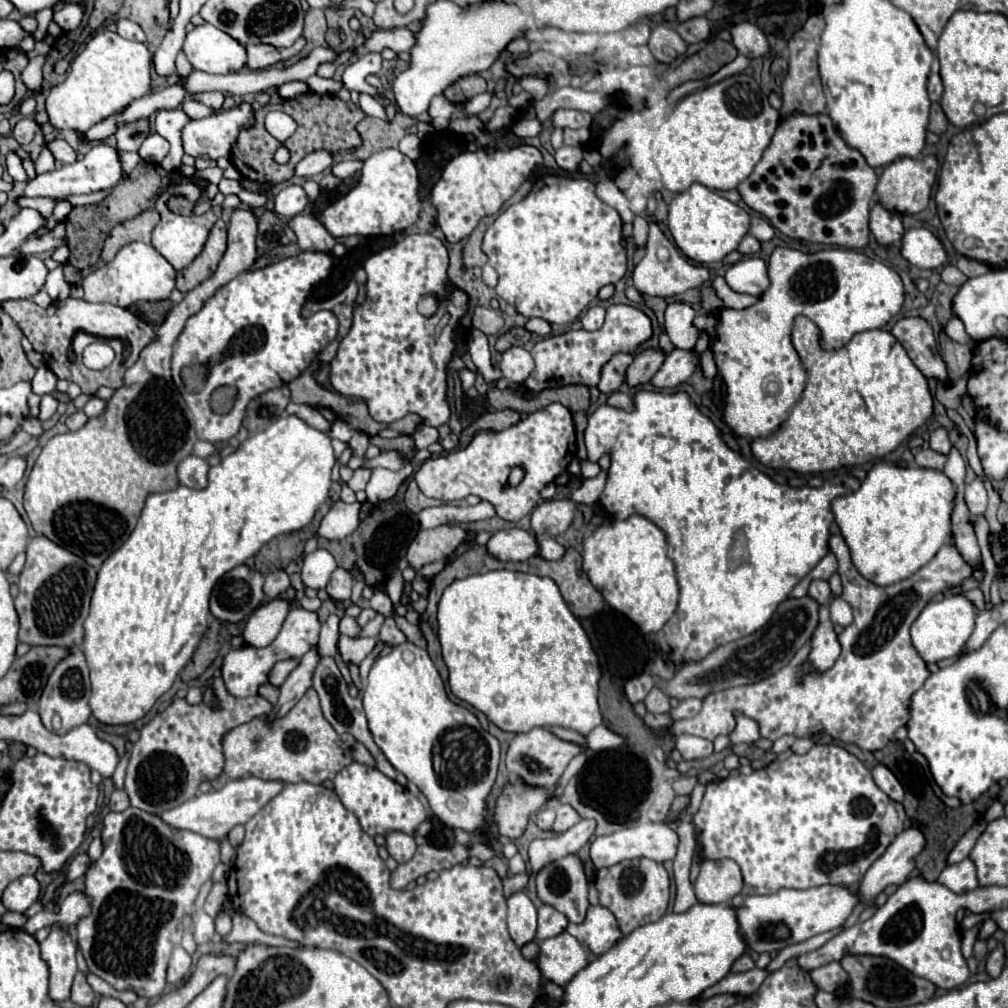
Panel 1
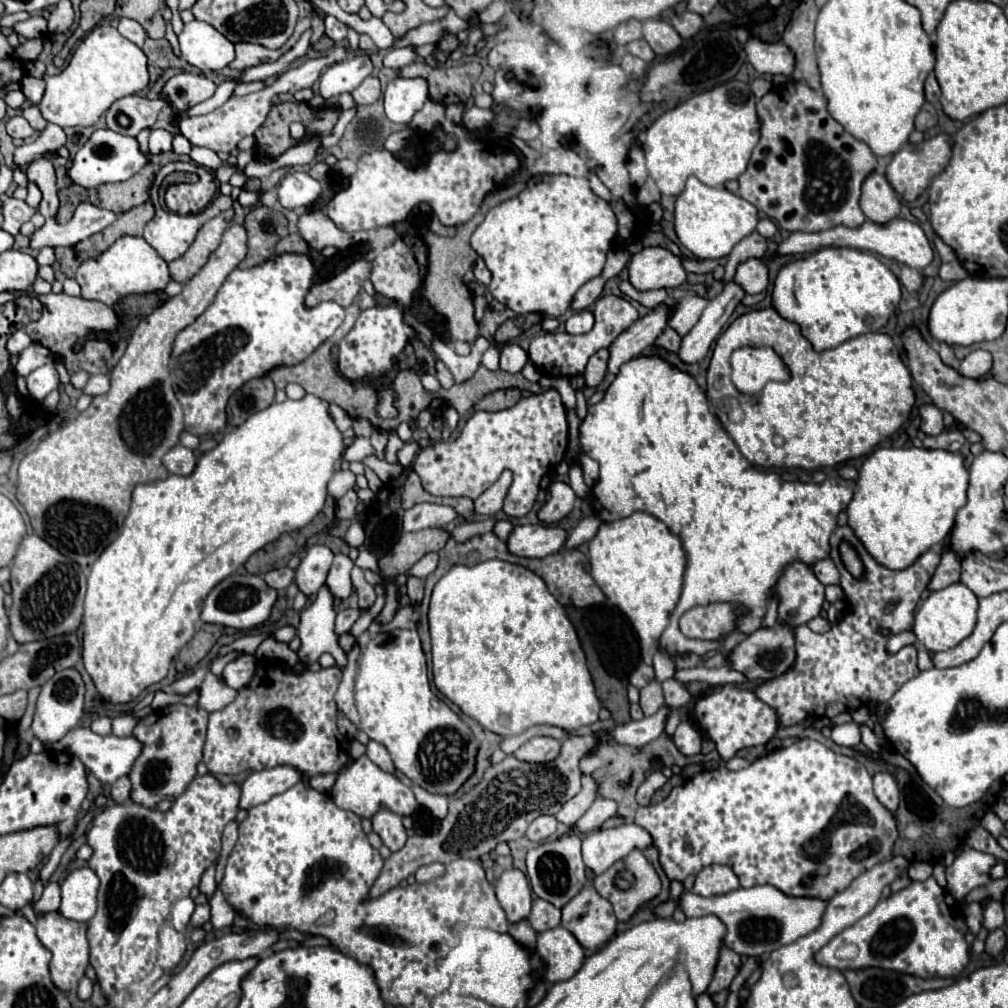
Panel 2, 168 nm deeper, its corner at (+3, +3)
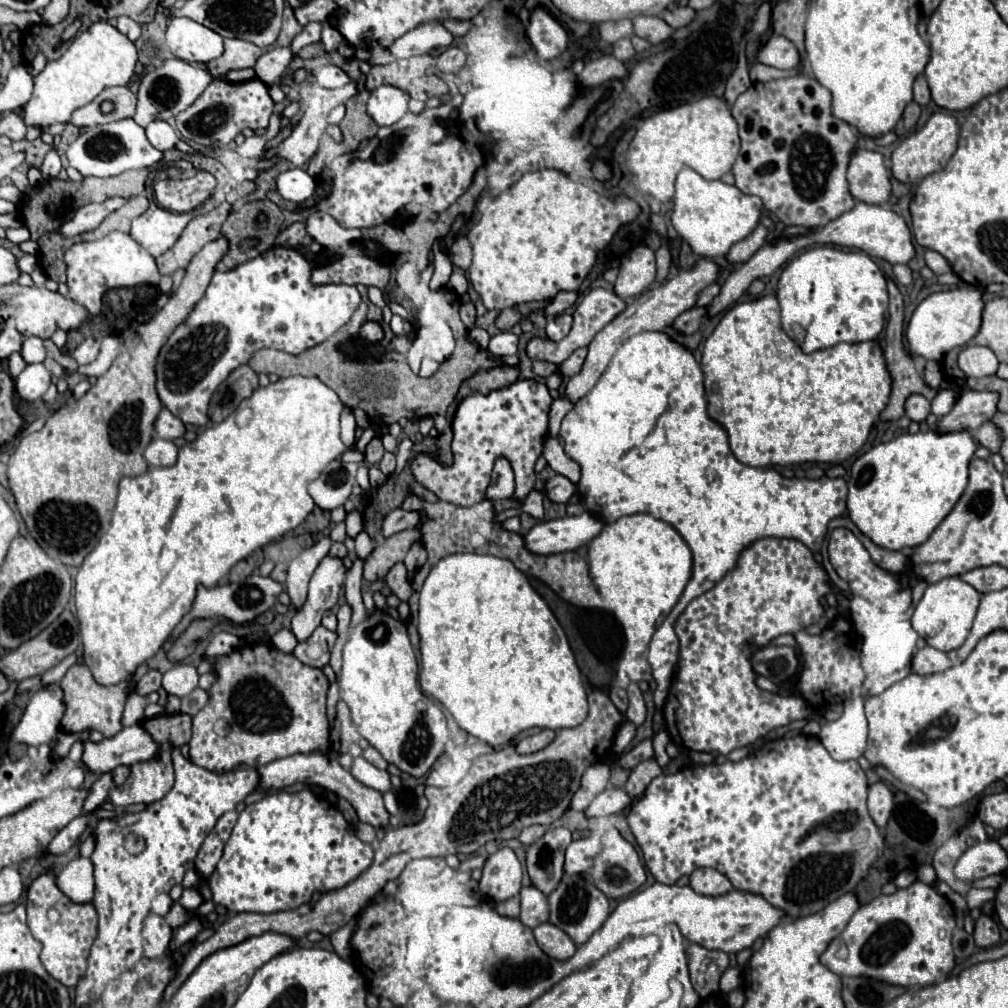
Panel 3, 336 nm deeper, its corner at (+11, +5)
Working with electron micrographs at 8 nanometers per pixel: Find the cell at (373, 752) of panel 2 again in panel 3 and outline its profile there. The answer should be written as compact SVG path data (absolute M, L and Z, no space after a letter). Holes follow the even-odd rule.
M368 746L362 756L364 756L370 764L374 764L376 768L380 768L380 770L386 770L386 766L388 766L388 762L386 762L386 760L380 756L380 752L378 752L376 748L372 748L372 746Z

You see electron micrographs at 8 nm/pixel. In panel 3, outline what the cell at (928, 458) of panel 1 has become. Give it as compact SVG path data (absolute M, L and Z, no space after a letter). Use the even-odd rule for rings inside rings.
M964 390L956 400L954 408L936 422L936 430L940 434L978 430L984 422L988 422L994 416L996 402L998 394L994 392Z

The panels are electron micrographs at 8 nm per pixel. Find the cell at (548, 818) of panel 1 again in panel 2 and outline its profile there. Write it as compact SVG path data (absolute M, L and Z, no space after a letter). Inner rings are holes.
M538 816L526 830L526 838L530 842L542 842L556 832L556 824L558 820L554 816Z

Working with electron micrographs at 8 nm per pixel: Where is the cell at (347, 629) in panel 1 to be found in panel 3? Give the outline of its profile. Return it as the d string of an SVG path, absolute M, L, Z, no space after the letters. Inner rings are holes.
M272 644L242 646L214 660L218 680L208 690L210 702L192 720L192 740L188 746L194 764L210 772L228 772L240 764L254 768L292 754L328 754L330 724L326 718L326 692L330 682L320 668L306 666L296 656L282 654Z

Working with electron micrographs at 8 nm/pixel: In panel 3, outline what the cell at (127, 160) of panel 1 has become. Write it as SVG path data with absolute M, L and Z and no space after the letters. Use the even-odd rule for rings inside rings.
M178 58L166 60L162 64L162 68L156 68L154 72L148 72L142 78L142 84L138 90L138 108L134 114L134 122L144 128L154 120L168 120L172 116L180 114L190 104L194 104L194 100L206 90L206 86L212 80L214 80L214 76L204 68L196 68L196 66L192 66L184 60L178 60Z

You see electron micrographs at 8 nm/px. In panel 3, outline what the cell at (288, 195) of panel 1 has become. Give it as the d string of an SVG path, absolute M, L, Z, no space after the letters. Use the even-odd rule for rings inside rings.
M290 168L278 176L276 186L278 186L278 194L284 200L304 202L314 194L316 182L312 176L308 176L304 168Z

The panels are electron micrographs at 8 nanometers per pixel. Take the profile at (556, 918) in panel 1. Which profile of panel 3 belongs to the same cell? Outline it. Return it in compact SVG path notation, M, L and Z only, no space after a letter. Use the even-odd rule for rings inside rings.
M534 886L522 888L520 904L522 904L520 922L524 926L536 928L538 924L548 922L548 898L542 896L542 892L538 892L538 888L534 888Z

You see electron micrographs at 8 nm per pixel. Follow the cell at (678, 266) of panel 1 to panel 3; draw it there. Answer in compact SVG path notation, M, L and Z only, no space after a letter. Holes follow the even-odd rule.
M648 246L634 248L622 258L620 274L614 284L614 292L620 298L634 298L644 292L656 278L656 256Z

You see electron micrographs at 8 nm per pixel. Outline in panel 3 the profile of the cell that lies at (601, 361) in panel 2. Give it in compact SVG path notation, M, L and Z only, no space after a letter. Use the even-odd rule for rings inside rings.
M578 348L578 352L574 352L566 362L560 364L560 372L562 372L566 378L576 376L576 374L582 370L582 364L584 364L584 360L586 360L586 352L588 352L588 348Z

